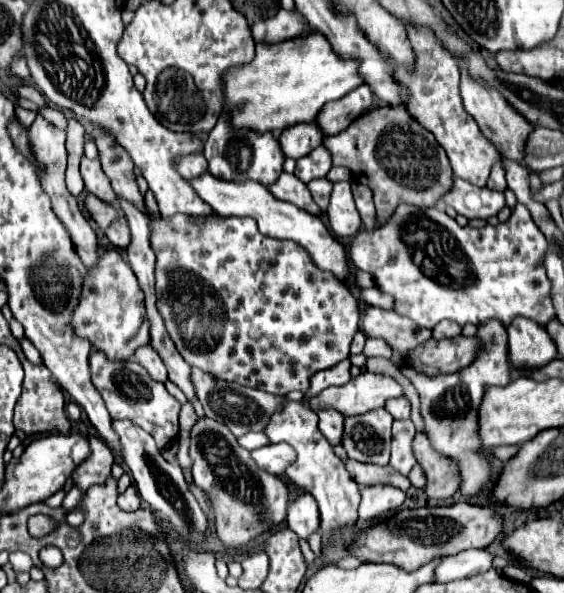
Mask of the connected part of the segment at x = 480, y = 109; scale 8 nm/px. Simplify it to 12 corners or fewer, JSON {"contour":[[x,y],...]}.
{"contour":[[461,81],[461,97],[501,157],[523,163],[535,127],[495,89]]}

